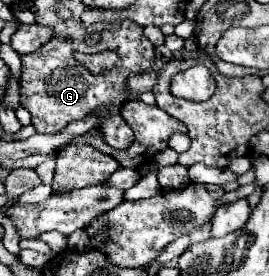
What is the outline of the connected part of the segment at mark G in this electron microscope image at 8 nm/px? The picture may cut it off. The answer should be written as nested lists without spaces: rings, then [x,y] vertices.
[[[122,20],[122,58],[112,70],[92,76],[72,54],[74,46],[68,42],[60,42],[56,46],[46,44],[44,48],[28,56],[20,56],[20,96],[22,106],[32,116],[32,126],[38,134],[58,132],[60,128],[64,128],[64,124],[70,124],[72,120],[84,120],[88,112],[94,112],[98,106],[110,104],[108,108],[116,108],[116,112],[112,112],[112,116],[108,116],[108,120],[104,120],[98,130],[108,146],[126,150],[134,140],[134,132],[120,116],[120,106],[124,104],[124,80],[128,80],[130,74],[148,72],[148,68],[152,68],[156,58],[154,46],[142,34],[142,28],[138,24],[132,24],[132,20]]]

